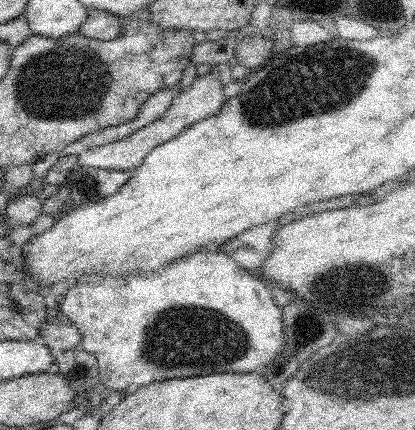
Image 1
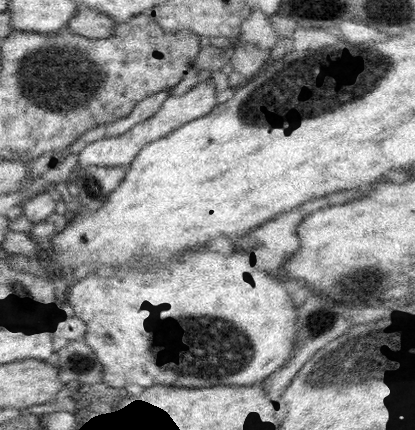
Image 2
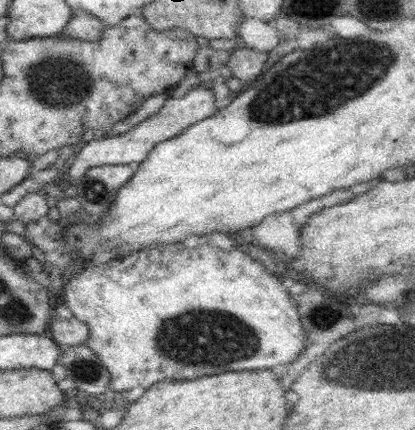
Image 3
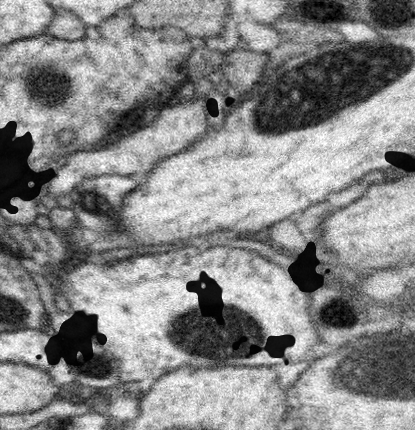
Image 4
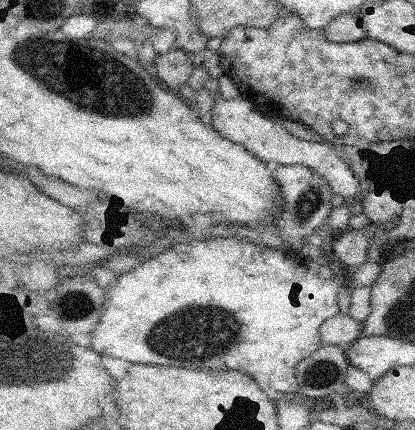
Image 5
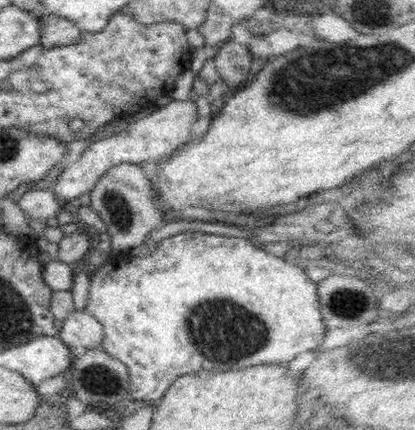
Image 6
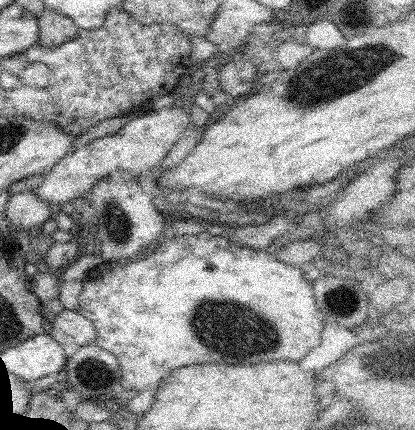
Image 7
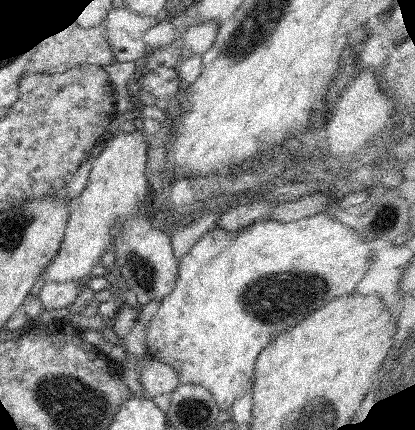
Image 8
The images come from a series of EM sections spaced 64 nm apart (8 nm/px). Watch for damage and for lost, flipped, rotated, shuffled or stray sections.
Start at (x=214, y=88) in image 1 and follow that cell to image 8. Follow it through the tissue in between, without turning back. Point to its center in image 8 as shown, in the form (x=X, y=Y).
(x=119, y=182)

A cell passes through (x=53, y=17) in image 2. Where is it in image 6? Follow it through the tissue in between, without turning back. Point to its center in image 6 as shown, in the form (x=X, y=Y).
(x=14, y=30)

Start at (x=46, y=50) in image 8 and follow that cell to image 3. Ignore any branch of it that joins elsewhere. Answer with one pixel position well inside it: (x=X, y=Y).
(x=189, y=4)

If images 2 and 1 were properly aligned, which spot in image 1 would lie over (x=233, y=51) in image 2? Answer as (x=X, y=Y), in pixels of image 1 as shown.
(x=232, y=44)

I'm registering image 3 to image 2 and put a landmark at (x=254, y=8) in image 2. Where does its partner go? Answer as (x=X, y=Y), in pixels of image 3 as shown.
(x=257, y=10)

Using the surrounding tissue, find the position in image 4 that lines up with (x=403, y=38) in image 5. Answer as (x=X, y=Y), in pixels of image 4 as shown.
(x=0, y=36)

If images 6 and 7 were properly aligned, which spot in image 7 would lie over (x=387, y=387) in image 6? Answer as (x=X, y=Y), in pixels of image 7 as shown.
(x=388, y=393)

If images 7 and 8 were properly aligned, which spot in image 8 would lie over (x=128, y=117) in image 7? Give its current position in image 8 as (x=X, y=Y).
(x=91, y=160)

